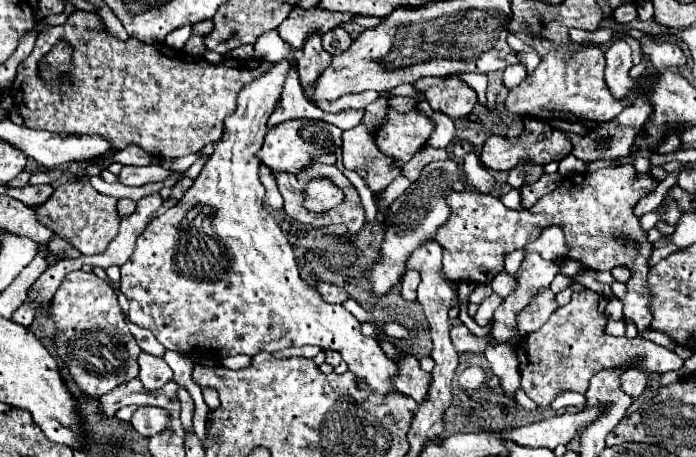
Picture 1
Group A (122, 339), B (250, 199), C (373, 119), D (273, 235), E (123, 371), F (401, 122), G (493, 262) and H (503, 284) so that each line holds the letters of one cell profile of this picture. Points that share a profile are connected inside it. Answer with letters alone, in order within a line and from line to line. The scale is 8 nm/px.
A E
B D
C
F
G
H

